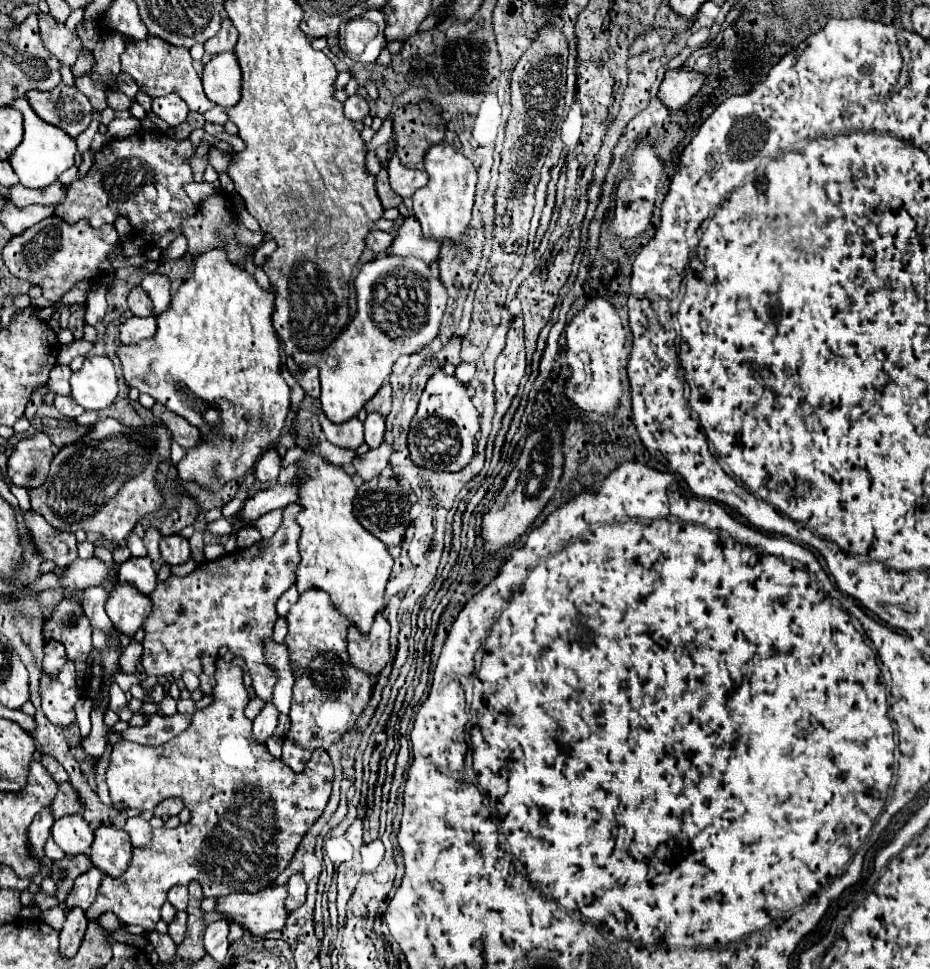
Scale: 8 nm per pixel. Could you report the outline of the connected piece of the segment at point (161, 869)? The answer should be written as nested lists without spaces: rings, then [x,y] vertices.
[[[218,660],[212,704],[194,714],[194,722],[186,732],[162,746],[140,746],[126,740],[114,744],[106,782],[116,808],[144,811],[154,809],[163,799],[176,797],[184,802],[192,816],[188,824],[180,824],[178,828],[154,830],[152,840],[146,846],[132,850],[130,866],[122,876],[102,878],[98,896],[86,910],[88,920],[98,920],[104,912],[112,912],[122,924],[136,924],[146,932],[152,932],[160,920],[166,892],[176,884],[186,886],[190,880],[198,880],[206,898],[218,898],[240,890],[256,892],[260,890],[260,882],[264,882],[264,886],[274,882],[276,874],[288,866],[302,836],[318,820],[330,798],[334,778],[332,764],[324,748],[316,748],[312,752],[304,772],[294,772],[282,760],[276,760],[264,744],[256,744],[252,740],[252,720],[244,716],[246,704],[248,692],[242,684],[242,670],[230,662]]]

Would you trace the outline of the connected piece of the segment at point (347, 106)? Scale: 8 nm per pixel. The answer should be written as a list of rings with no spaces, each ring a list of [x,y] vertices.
[[[358,94],[348,96],[346,102],[342,102],[342,110],[344,110],[344,116],[346,116],[348,120],[362,120],[364,116],[370,114],[368,102],[366,102],[364,98],[360,98]]]

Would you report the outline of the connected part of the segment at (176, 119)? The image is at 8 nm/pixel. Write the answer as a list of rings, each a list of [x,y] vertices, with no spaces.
[[[170,94],[164,98],[154,98],[152,100],[152,112],[164,120],[170,126],[178,126],[186,120],[188,116],[188,104],[184,104],[184,100],[180,100],[180,96]]]

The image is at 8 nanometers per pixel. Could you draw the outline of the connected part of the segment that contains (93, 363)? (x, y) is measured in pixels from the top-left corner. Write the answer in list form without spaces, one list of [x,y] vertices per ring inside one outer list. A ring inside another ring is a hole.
[[[106,356],[86,358],[82,368],[70,376],[72,398],[86,410],[108,408],[118,394],[118,378],[114,364]]]

